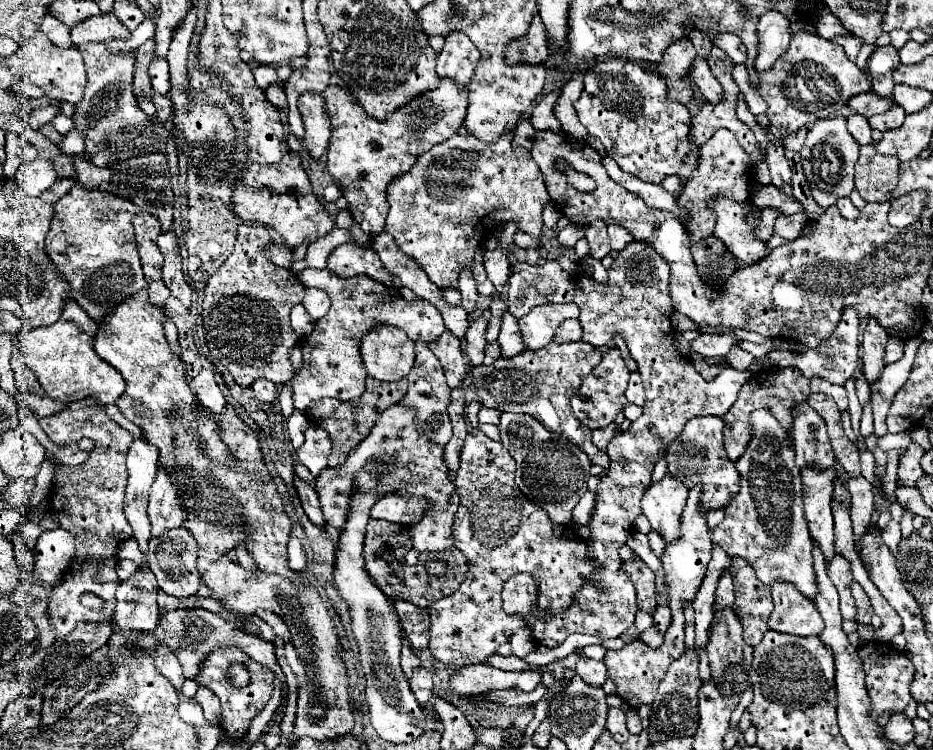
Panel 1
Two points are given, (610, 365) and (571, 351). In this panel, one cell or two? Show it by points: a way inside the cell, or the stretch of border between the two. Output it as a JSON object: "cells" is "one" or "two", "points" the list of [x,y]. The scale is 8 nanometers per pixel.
{"cells":"two","points":[[572,410],[570,399],[579,391],[583,380],[591,373],[591,370],[599,364],[602,355]]}

